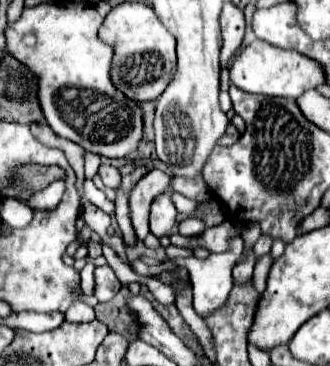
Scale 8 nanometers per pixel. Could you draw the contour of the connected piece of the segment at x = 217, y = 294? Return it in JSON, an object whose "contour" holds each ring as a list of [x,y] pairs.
{"contour":[[[232,236],[228,240],[228,250],[220,252],[220,254],[210,254],[206,260],[200,260],[196,256],[190,256],[190,258],[166,258],[168,262],[174,262],[176,266],[182,266],[190,272],[190,284],[194,288],[194,308],[196,312],[204,318],[208,314],[212,314],[218,306],[222,306],[232,290],[232,268],[236,266],[240,254],[242,254],[242,248],[244,248],[244,242],[242,242],[242,236]]]}

